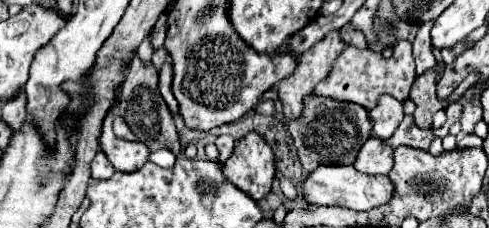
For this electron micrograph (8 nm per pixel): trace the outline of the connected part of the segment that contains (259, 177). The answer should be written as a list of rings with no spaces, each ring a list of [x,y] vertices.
[[[248,133],[236,143],[232,157],[222,165],[222,173],[228,183],[260,201],[270,193],[276,173],[272,149],[260,135]]]

